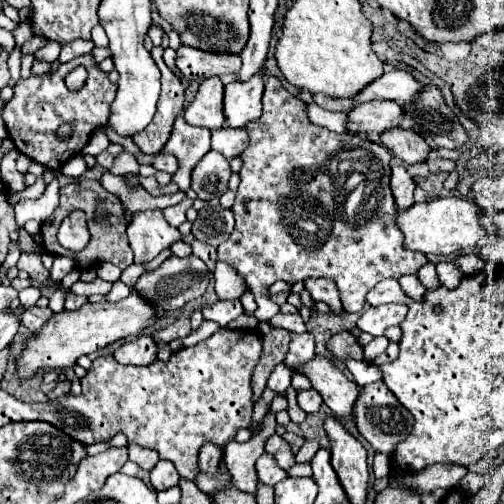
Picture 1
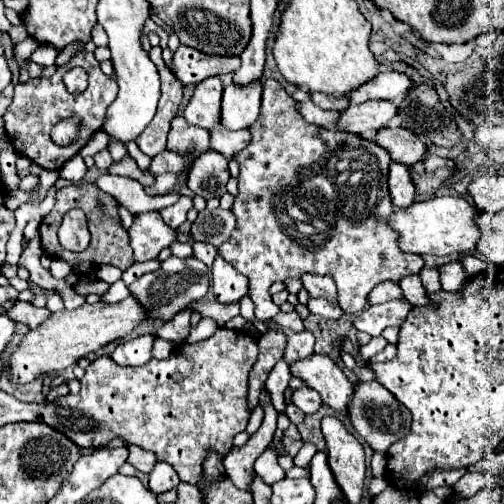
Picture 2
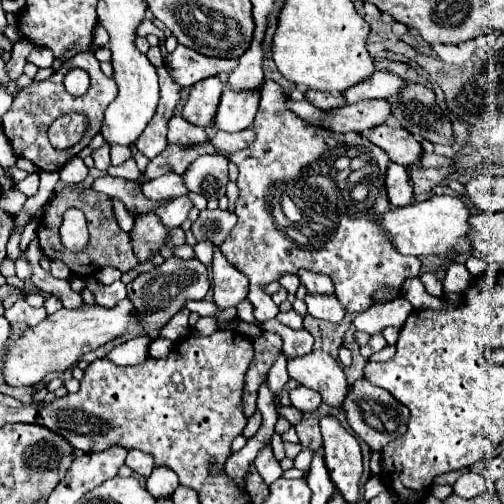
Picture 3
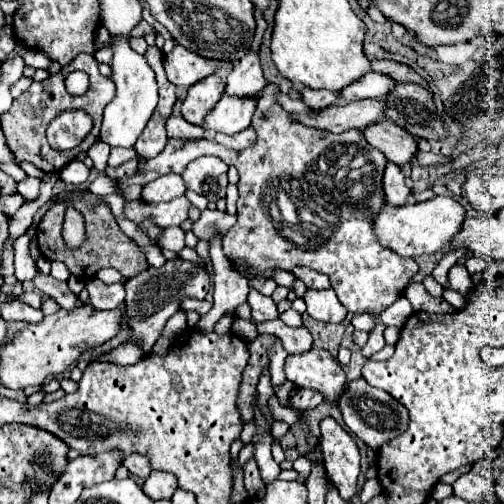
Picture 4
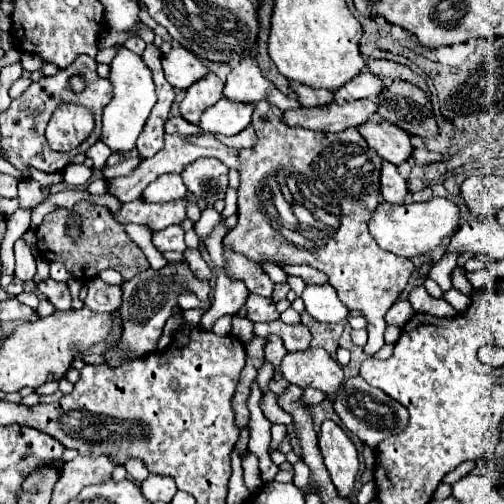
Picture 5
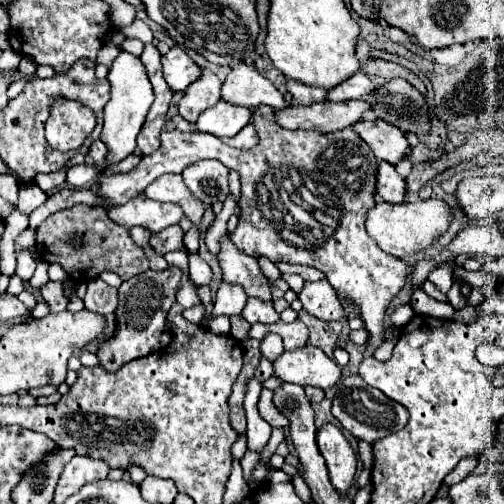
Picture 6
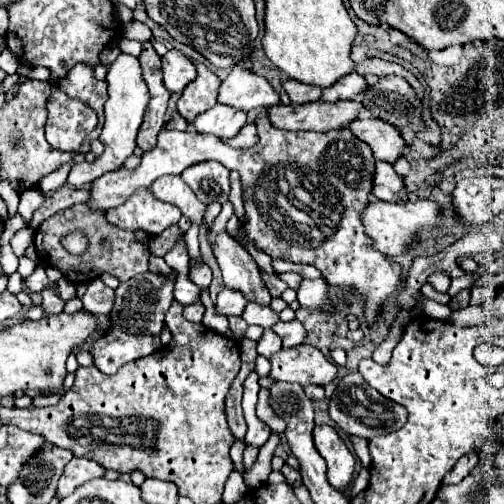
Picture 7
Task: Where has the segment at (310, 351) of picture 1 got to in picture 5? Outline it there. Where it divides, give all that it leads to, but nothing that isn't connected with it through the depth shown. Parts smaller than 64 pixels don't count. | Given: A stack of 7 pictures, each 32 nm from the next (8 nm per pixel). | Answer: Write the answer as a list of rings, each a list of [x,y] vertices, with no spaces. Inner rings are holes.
[[[266,322],[266,324],[254,324],[254,336],[262,338],[266,334],[278,334],[284,340],[284,348],[288,352],[296,352],[310,346],[310,332],[308,328],[300,324],[284,324],[284,322]]]

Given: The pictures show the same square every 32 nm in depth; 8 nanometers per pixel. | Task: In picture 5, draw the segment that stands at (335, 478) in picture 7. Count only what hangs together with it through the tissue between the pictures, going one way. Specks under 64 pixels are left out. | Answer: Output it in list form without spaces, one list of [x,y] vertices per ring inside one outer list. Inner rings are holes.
[[[326,420],[322,424],[318,434],[318,446],[330,472],[332,484],[336,486],[338,494],[346,498],[352,492],[358,474],[358,450],[354,448],[346,432],[332,420]]]

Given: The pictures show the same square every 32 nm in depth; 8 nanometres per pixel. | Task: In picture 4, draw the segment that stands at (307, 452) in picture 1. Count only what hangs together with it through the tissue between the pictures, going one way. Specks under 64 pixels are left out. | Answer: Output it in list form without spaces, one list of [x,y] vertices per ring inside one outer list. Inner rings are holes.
[[[305,454],[300,455],[298,460],[294,462],[294,470],[298,472],[298,478],[296,478],[296,480],[298,480],[300,484],[306,484],[306,480],[308,480],[311,472],[311,462],[308,462]]]

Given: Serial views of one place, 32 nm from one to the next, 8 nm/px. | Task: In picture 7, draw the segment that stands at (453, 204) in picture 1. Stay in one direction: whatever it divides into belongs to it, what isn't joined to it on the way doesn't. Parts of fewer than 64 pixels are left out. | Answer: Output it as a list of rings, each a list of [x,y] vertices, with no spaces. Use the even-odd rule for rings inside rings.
[[[370,200],[370,204],[362,212],[362,224],[364,232],[372,238],[372,248],[378,252],[384,252],[386,256],[398,256],[404,252],[404,248],[412,242],[412,238],[422,228],[424,238],[428,238],[430,232],[438,228],[438,204],[432,200],[418,200],[418,202],[382,202],[382,200]]]

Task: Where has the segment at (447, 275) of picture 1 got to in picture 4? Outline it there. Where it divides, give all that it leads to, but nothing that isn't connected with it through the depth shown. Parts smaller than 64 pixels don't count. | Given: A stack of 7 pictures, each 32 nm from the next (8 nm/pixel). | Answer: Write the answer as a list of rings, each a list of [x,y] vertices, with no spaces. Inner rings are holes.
[[[456,264],[450,270],[450,288],[458,290],[462,294],[468,294],[472,290],[472,280],[470,280],[470,274],[468,274],[468,270],[464,266]]]

